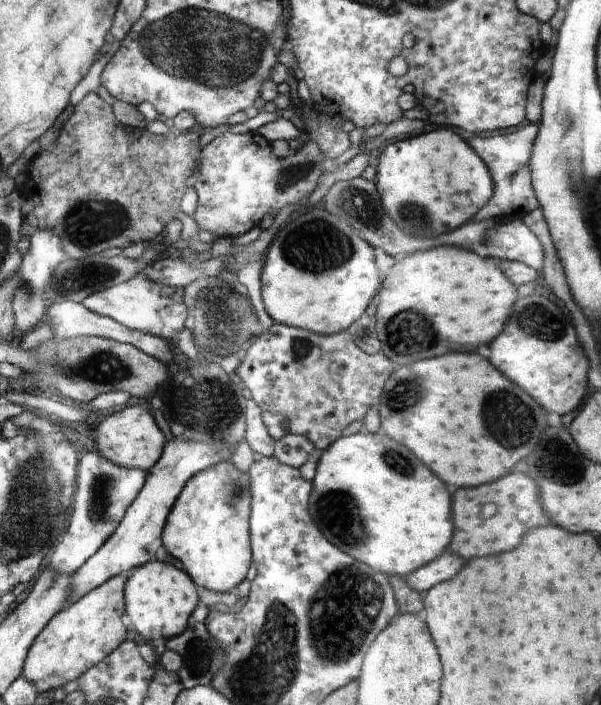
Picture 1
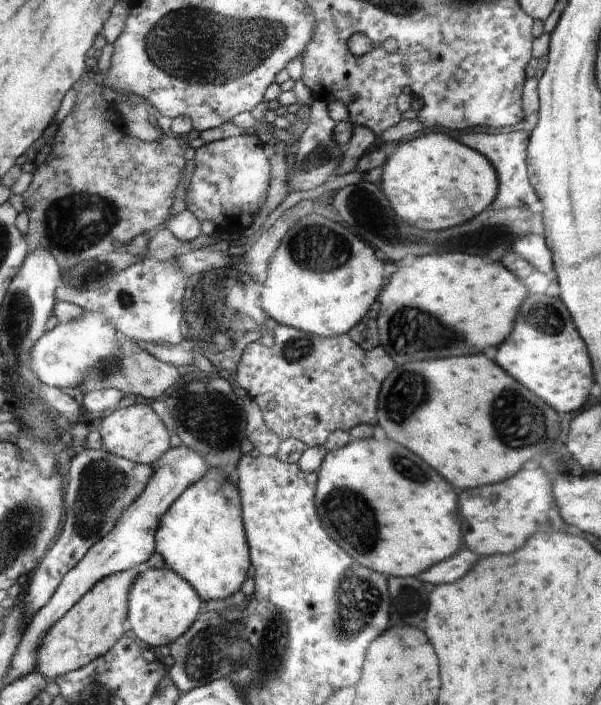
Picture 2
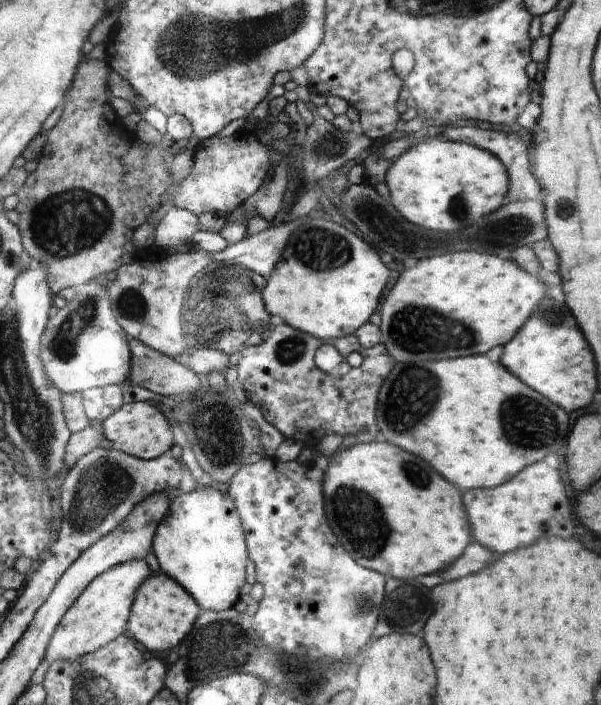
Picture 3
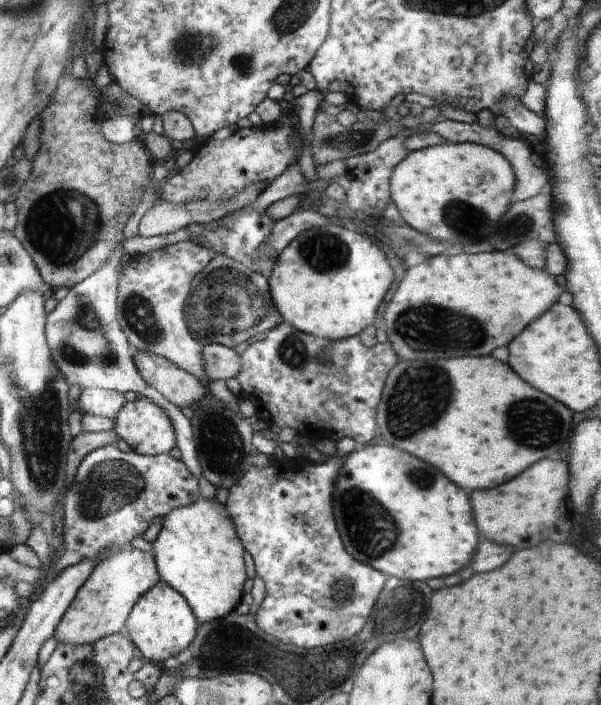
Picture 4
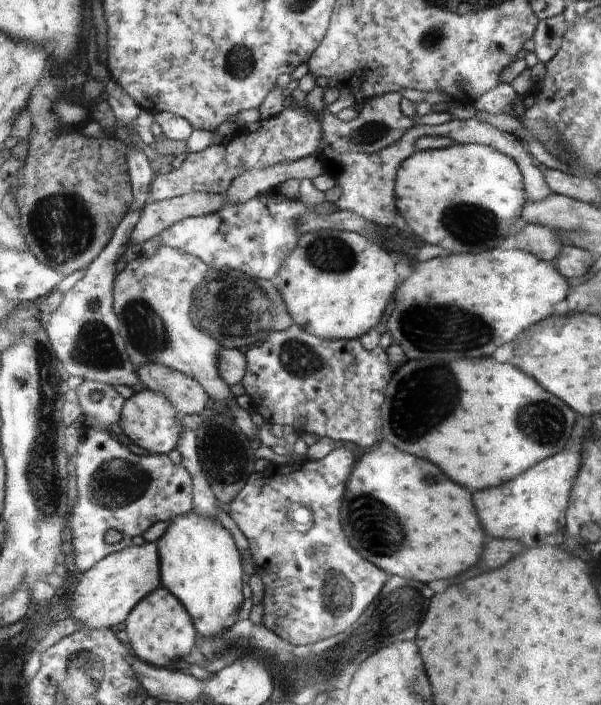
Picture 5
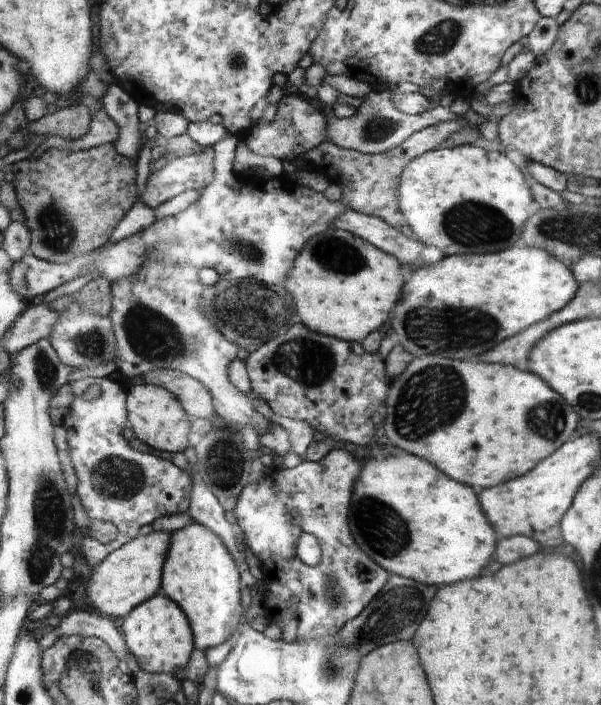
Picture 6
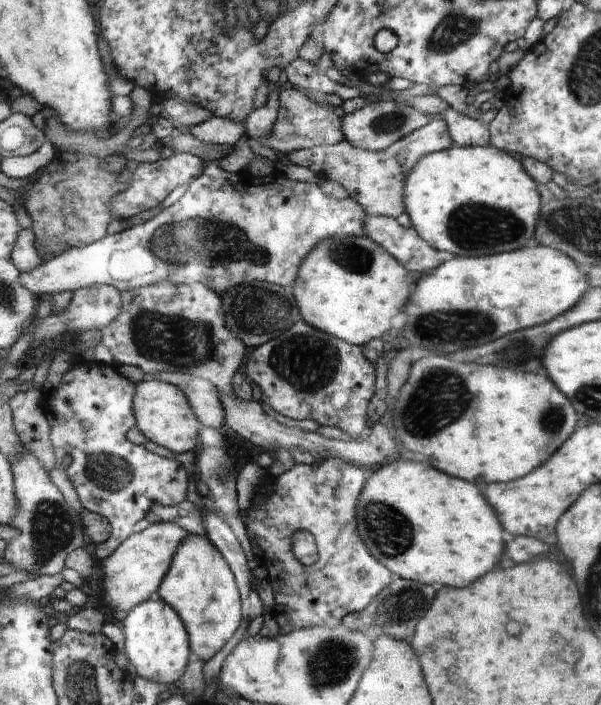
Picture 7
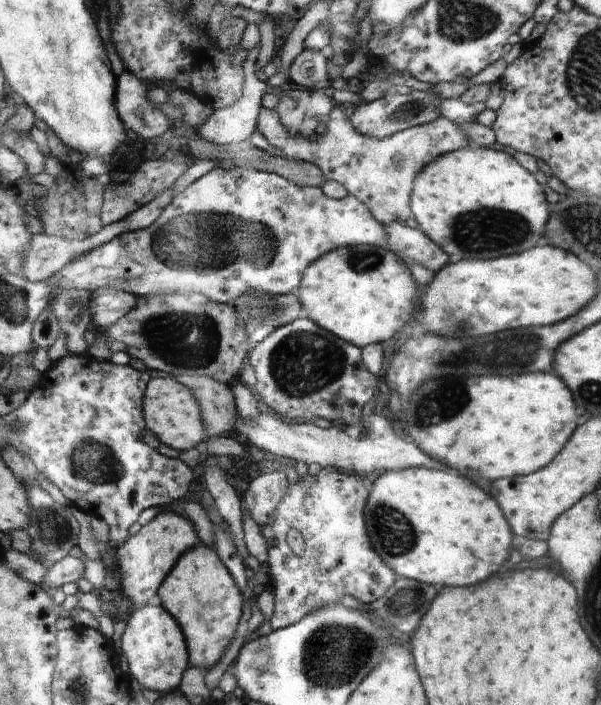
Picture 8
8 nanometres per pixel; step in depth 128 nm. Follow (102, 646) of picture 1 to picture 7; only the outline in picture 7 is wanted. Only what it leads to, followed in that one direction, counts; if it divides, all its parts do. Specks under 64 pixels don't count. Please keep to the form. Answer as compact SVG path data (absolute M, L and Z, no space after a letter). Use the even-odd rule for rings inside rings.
M163 522L154 523L148 526L144 531L137 532L136 534L132 534L132 536L124 542L124 544L110 557L106 560L106 564L104 564L104 578L106 578L106 592L102 591L104 596L106 596L106 602L110 604L110 606L114 606L114 608L120 608L120 610L124 610L124 612L132 612L132 609L135 608L136 605L142 604L144 601L147 601L150 598L151 594L159 590L159 586L163 582L163 578L167 576L167 570L171 568L171 562L174 560L176 549L182 544L183 540L188 536L186 534L186 529L182 530L179 524L164 524Z

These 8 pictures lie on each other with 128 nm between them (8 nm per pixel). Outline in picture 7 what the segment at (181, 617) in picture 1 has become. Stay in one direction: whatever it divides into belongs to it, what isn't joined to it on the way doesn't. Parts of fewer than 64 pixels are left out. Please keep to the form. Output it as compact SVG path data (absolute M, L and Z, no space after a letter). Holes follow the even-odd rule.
M148 599L136 605L121 628L126 638L125 652L140 677L167 686L176 682L186 672L186 664L191 656L188 634L174 608L170 608L162 599Z

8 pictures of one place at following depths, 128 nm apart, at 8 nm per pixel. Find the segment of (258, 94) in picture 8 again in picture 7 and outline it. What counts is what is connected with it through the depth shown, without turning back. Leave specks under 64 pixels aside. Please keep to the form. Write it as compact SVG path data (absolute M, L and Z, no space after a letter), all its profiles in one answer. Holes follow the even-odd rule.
M212 115L206 122L194 124L185 132L190 132L194 138L208 142L208 144L232 146L244 135L245 122L246 120L236 122L227 118L216 118L216 115Z

